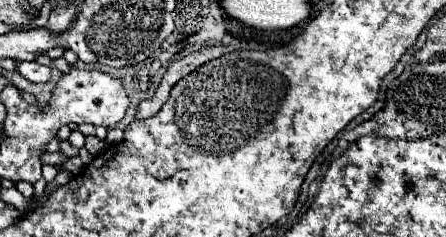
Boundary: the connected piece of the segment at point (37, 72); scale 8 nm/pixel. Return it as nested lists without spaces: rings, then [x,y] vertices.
[[[19,62],[17,64],[19,74],[29,78],[31,82],[49,82],[51,80],[51,68],[37,64],[37,62]]]

